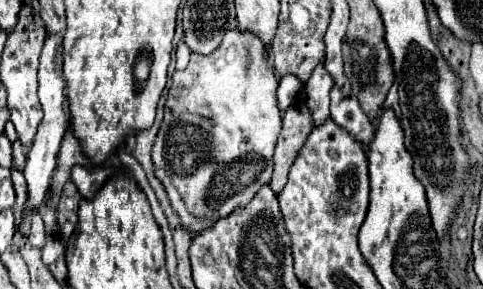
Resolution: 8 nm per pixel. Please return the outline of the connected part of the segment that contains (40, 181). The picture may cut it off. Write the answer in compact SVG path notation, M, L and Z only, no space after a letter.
M50 34L44 40L44 48L40 54L40 68L38 68L38 98L42 102L42 110L44 110L44 118L38 126L38 134L34 138L34 144L30 146L28 152L28 160L24 166L24 176L28 182L28 206L32 210L36 210L50 186L50 178L52 172L56 168L56 154L60 150L60 142L64 138L64 130L66 130L66 110L64 110L64 88L66 88L66 80L62 76L62 36L60 34Z

